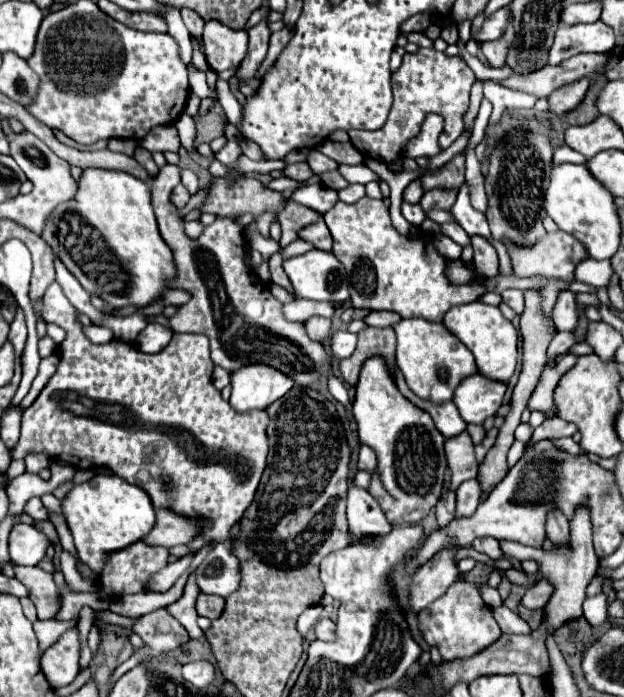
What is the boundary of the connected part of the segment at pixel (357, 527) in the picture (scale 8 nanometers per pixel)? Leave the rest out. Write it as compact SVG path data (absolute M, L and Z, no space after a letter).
M354 476L350 478L348 484L348 524L350 524L350 534L360 538L364 534L374 534L374 536L384 536L392 530L388 520L384 518L382 508L378 502L362 488L358 488L354 482Z

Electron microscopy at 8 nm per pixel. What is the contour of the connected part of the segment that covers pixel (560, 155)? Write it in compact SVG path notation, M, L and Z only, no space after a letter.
M562 144L554 150L552 164L564 164L564 162L572 162L572 164L584 164L586 160L572 148L568 148L568 144Z

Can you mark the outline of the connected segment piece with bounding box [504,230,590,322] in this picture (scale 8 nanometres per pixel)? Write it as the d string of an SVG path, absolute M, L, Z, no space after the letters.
M554 232L554 234L546 234L544 240L538 240L536 244L532 246L516 246L512 244L512 240L506 240L504 242L508 254L510 254L510 260L512 260L512 270L514 270L514 276L520 276L520 278L534 278L534 276L542 276L546 278L548 282L540 288L540 296L542 296L542 314L552 322L552 310L554 310L554 304L558 300L558 294L562 290L568 290L570 282L574 282L574 270L576 266L590 258L588 256L588 250L584 248L584 244L580 244L580 240L576 240L574 236L570 236L568 232Z

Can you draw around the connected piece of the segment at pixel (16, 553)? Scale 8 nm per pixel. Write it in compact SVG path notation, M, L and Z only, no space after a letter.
M16 524L10 532L10 560L16 566L36 566L48 548L48 538L34 526Z

